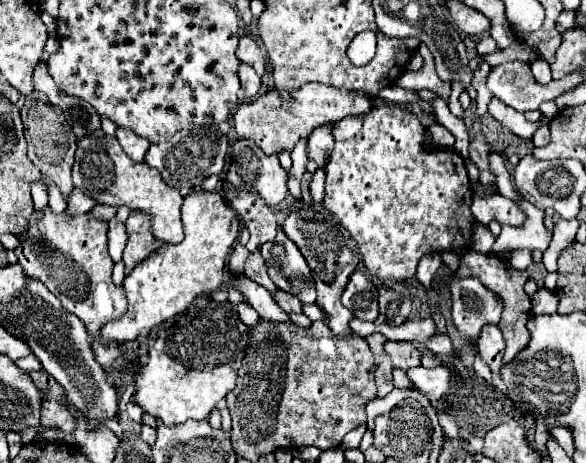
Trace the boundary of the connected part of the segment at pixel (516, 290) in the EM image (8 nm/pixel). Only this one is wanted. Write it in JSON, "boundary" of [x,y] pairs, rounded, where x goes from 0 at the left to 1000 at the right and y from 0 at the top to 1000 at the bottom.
{"boundary":[[[797,540],[790,553],[787,553],[787,575],[780,583],[780,592],[787,600],[794,596],[811,596],[817,600],[838,631],[845,631],[855,648],[858,648],[858,683],[852,691],[852,708],[858,717],[858,734],[862,734],[862,765],[858,765],[858,782],[872,782],[879,773],[879,765],[886,756],[892,756],[906,730],[906,721],[899,717],[896,700],[906,683],[906,644],[896,635],[892,618],[896,618],[896,605],[899,605],[899,587],[889,587],[889,583],[879,583],[872,579],[872,570],[855,557],[855,553],[841,553],[841,549],[817,549],[817,544],[807,544],[807,540]]]}

